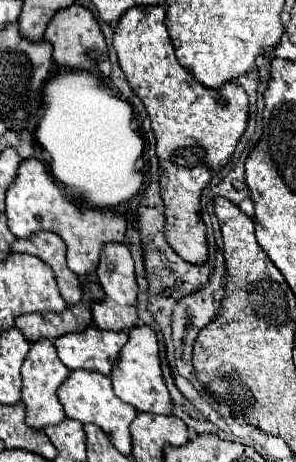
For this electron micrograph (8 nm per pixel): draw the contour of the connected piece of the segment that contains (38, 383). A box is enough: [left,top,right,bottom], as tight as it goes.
[21,338,69,428]

